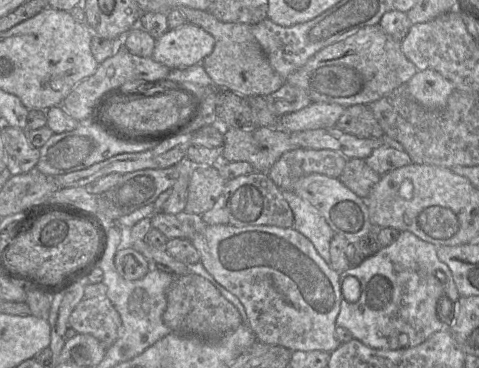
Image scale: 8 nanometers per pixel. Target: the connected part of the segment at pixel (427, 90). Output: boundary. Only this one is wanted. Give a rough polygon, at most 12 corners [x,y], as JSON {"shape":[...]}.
{"shape":[[434,70],[417,71],[407,86],[429,109],[443,108],[454,91]]}

